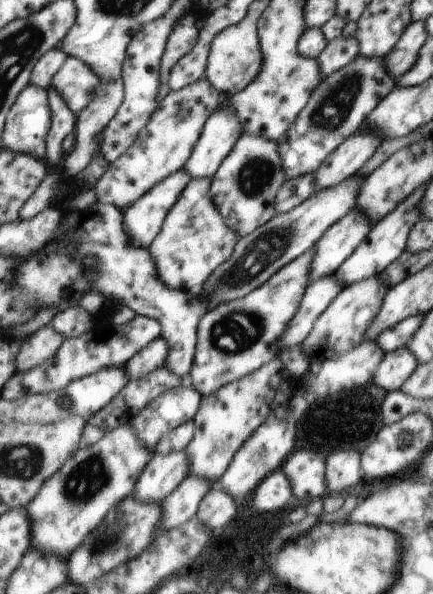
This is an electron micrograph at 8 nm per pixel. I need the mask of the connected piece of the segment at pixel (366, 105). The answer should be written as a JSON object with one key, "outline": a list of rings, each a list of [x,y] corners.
{"outline":[[[360,55],[348,66],[322,79],[309,96],[309,102],[298,115],[298,119],[279,142],[286,180],[316,172],[320,163],[336,147],[354,135],[368,113],[393,89],[394,82],[385,71],[383,59],[364,58]]]}

